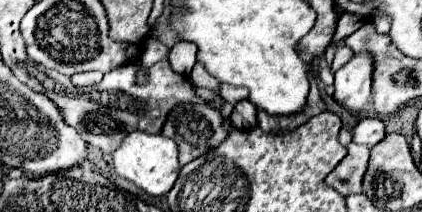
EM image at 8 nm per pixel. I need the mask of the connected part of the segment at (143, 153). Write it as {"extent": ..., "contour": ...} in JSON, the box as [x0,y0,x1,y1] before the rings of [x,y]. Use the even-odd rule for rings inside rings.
{"extent":[113,131,181,195],"contour":[[[133,131],[121,141],[121,145],[113,153],[113,165],[115,165],[117,175],[133,181],[137,187],[141,187],[149,195],[169,193],[181,169],[177,161],[175,143],[163,135],[149,135],[143,131]]]}

